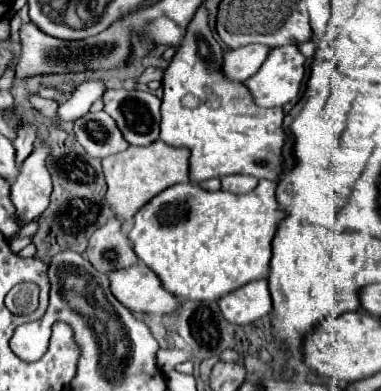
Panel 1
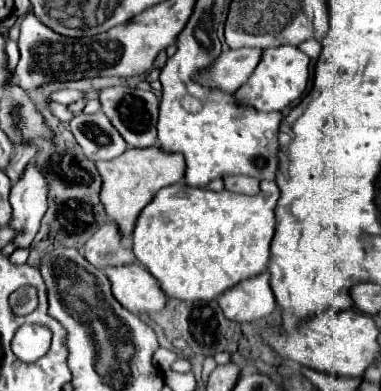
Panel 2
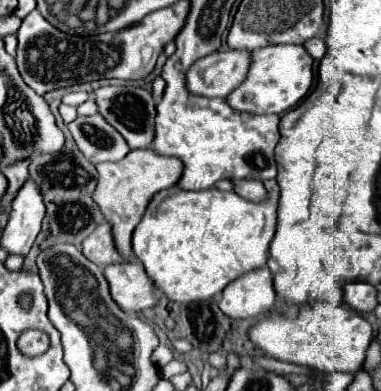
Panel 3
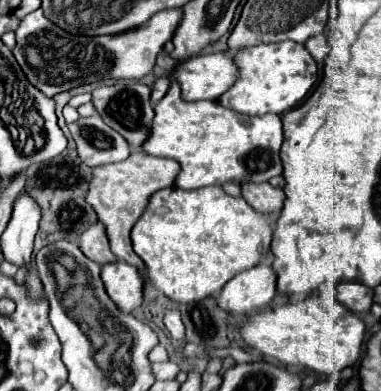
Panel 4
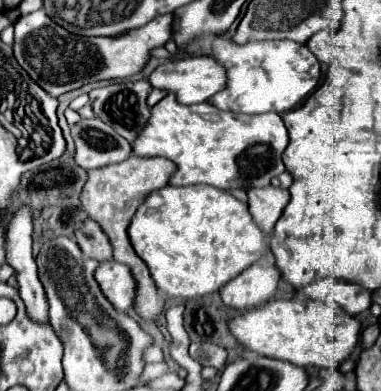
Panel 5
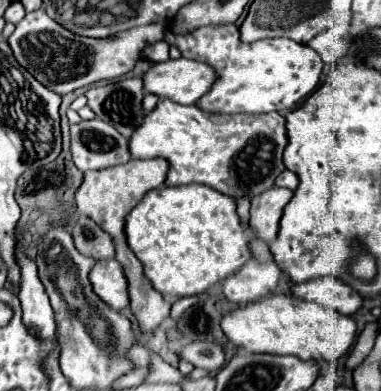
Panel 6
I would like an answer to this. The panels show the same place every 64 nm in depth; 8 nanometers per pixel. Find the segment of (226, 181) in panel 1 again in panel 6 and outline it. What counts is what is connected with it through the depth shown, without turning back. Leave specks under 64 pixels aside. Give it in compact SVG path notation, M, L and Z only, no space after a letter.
M270 188L250 200L250 226L256 230L258 238L270 244L276 240L278 232L278 222L282 216L284 206L290 202L294 196L292 190L288 188Z

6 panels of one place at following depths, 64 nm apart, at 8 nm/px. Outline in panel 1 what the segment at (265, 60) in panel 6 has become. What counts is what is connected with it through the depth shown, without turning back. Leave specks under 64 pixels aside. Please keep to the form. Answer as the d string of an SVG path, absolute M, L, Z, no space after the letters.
M280 46L270 50L268 60L260 72L250 76L244 84L250 88L256 104L284 106L298 96L304 78L304 56L296 46Z

